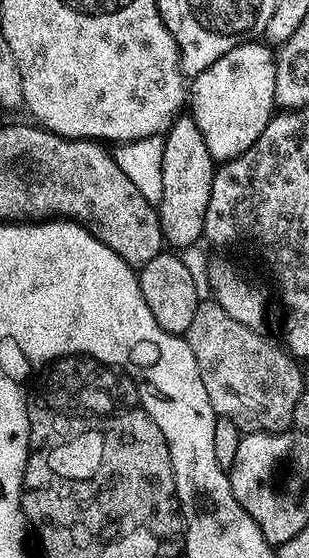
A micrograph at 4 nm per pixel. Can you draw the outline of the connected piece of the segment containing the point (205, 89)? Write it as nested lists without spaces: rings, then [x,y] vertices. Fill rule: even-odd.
[[[246,42],[227,50],[223,58],[216,60],[207,70],[192,77],[191,91],[187,100],[193,109],[191,115],[195,126],[199,126],[199,134],[203,134],[203,142],[207,142],[207,150],[215,162],[233,160],[243,154],[263,134],[269,119],[275,114],[277,95],[275,94],[275,70],[277,58],[274,49],[265,42]]]

